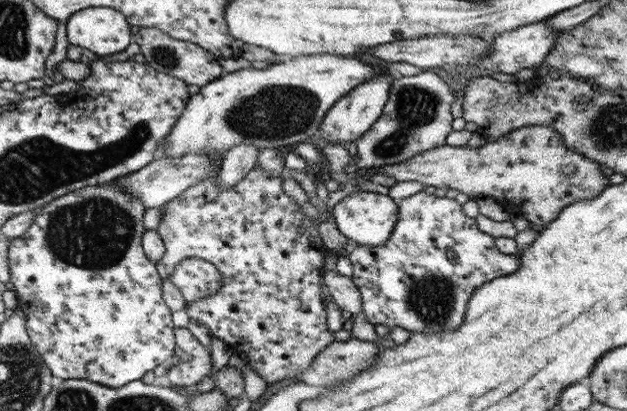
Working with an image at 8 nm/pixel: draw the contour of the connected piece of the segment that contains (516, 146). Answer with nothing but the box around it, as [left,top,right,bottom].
[352,125,611,232]

